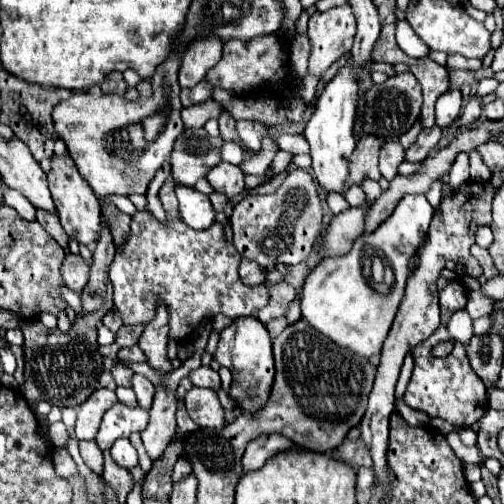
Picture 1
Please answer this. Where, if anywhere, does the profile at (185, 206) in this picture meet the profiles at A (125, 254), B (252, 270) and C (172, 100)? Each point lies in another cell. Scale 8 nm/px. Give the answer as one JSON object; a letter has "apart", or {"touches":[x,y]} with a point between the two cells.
{"A":{"touches":[191,226]},"B":"apart","C":"apart"}

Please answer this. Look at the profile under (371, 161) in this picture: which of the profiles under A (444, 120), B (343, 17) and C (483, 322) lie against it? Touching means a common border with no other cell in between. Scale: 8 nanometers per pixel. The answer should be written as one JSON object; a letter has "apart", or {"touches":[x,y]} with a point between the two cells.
{"A":"apart","B":"apart","C":"apart"}

